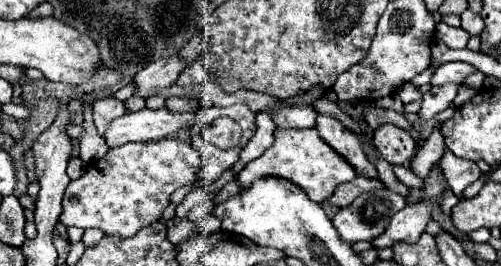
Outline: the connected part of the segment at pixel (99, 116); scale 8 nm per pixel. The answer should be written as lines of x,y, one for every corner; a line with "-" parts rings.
114,96
110,98
98,98
90,104
92,108
92,118
94,118
94,124
100,132
100,136
104,136
104,130
108,126
108,122
112,122
114,118
126,114
126,108
124,108
124,102
116,100

